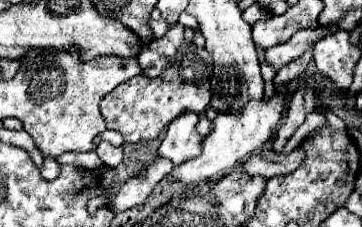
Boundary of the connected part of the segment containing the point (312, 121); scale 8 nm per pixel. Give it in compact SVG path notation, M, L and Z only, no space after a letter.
M312 112L312 114L308 114L308 118L304 120L304 124L292 134L292 138L290 138L290 142L286 144L286 148L284 148L284 154L288 154L288 152L292 152L310 132L314 132L316 128L320 128L320 126L324 126L326 124L326 120L324 120L324 116L322 114L316 114L316 112Z

